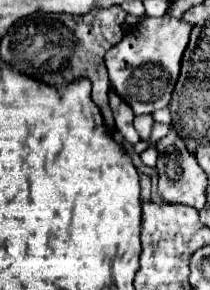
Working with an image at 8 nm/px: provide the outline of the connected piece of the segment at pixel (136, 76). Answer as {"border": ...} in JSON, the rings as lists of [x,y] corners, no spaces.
{"border":[[[172,16],[142,18],[140,24],[130,30],[122,42],[108,50],[106,68],[114,90],[128,102],[134,114],[150,114],[170,104],[174,84],[180,74],[180,60],[190,40],[192,24]]]}

